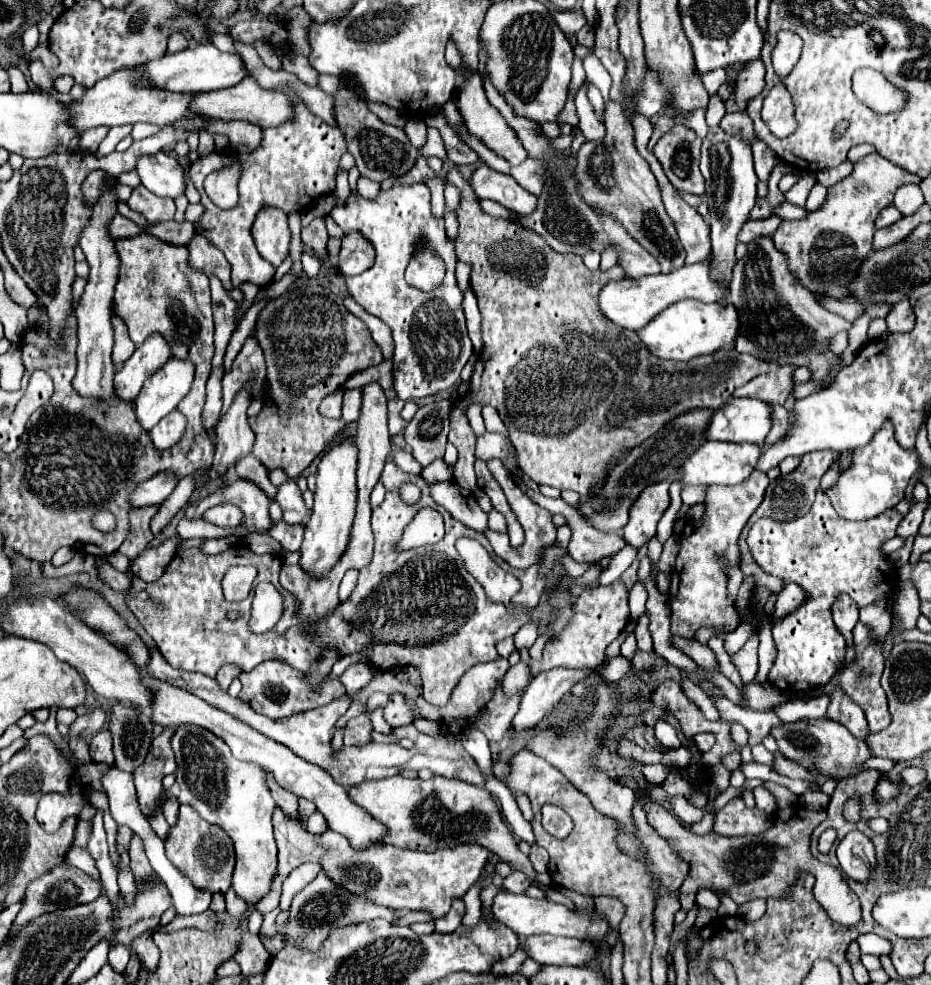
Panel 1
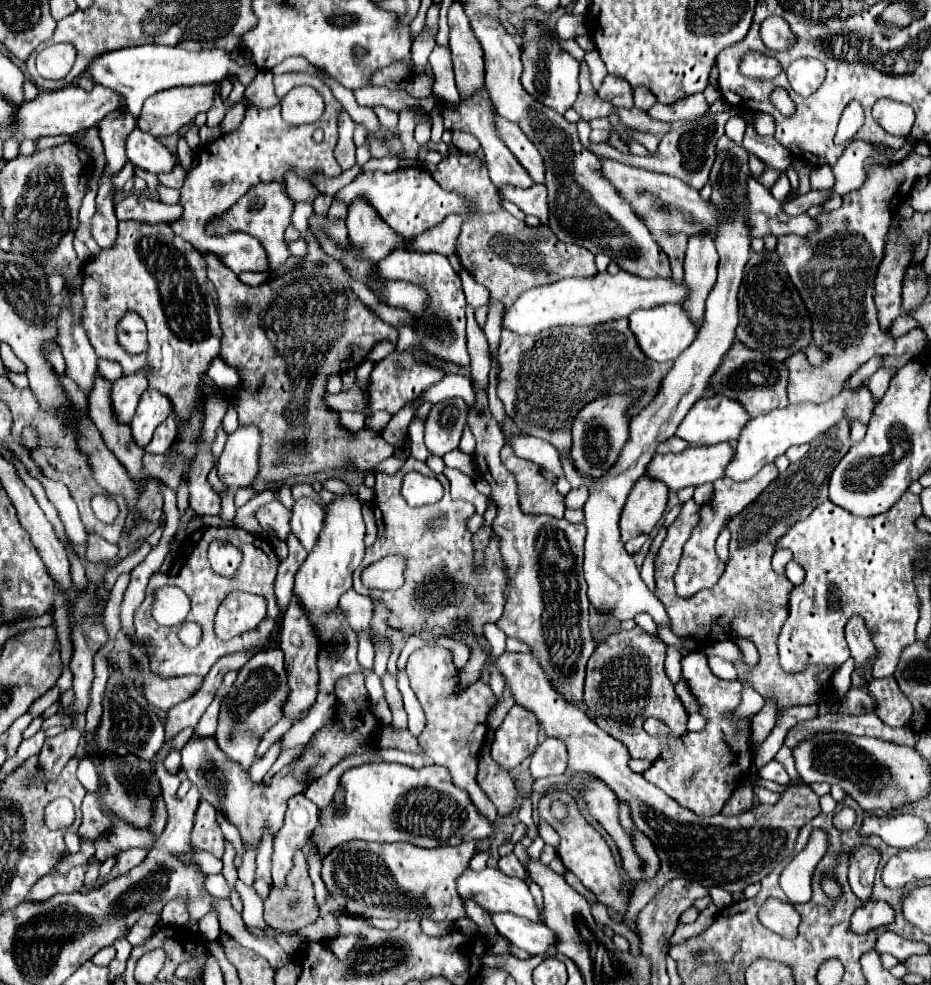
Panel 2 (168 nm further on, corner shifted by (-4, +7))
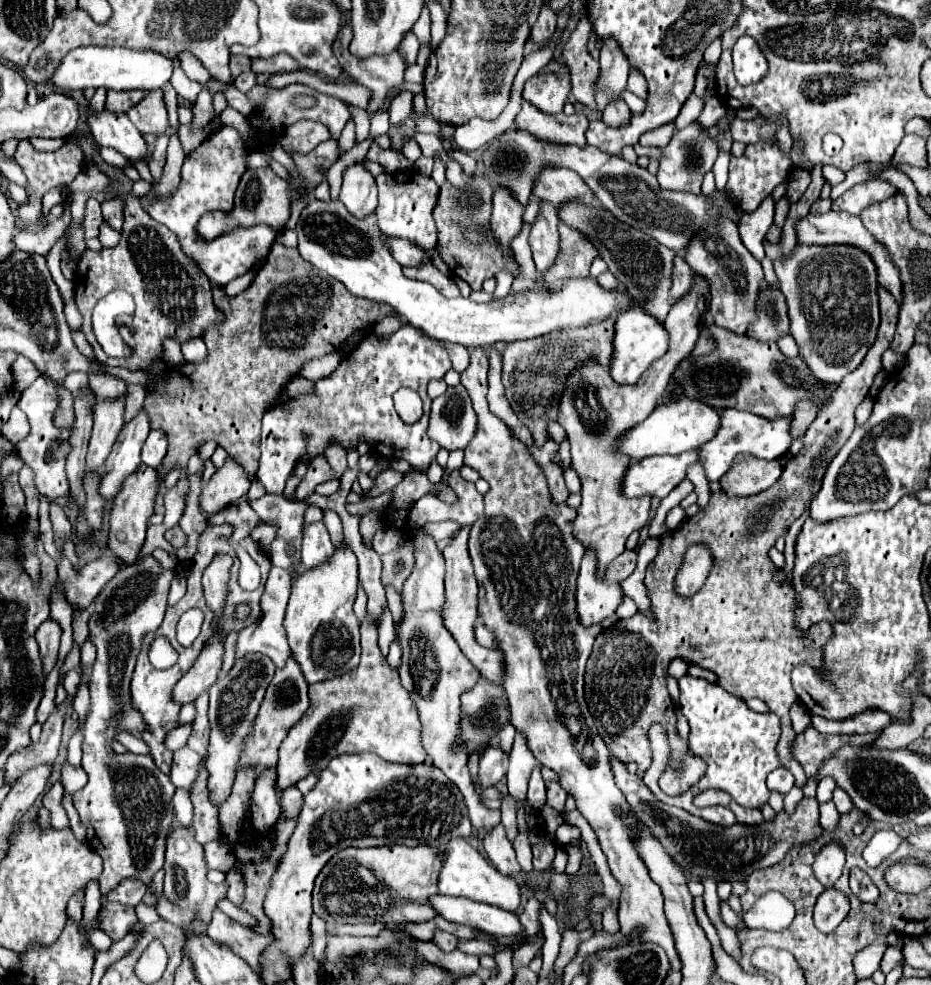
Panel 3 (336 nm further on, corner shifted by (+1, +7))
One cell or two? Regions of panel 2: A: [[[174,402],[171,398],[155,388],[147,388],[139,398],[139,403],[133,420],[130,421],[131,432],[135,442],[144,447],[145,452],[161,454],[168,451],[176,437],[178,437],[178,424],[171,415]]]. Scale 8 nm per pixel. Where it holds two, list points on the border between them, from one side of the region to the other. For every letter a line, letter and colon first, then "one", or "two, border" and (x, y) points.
A: two, border (170, 415), (154, 430), (144, 448)

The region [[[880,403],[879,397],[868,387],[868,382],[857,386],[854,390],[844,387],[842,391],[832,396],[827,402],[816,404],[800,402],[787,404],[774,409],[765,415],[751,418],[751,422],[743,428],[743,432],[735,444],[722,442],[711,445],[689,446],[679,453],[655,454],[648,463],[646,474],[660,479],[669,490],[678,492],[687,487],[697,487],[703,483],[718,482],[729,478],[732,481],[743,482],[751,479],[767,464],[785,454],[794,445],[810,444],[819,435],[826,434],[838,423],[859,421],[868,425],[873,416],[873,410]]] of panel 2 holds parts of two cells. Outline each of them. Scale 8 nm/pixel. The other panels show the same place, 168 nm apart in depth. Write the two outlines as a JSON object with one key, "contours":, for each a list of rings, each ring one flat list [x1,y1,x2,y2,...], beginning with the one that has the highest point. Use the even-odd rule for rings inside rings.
{"contours":[[[868,382,857,386,854,390,844,387,842,391,832,396,827,402,816,404,800,402,787,404,785,407,774,409,765,415,751,418,751,422,743,428,743,432,735,442,736,454,729,467,726,478,732,481,743,482,751,479,758,471,767,464,774,463,774,459,785,454,794,445,810,444,819,435,826,434,838,423,847,421,859,421,868,425,873,416,873,410,880,403,879,397,868,387]],[[722,442,711,445,689,446,679,453,655,454,648,463,646,474,655,479,660,479,669,490,678,492,687,487,697,487,703,483,718,482,726,478,727,467,735,458,735,444]]]}

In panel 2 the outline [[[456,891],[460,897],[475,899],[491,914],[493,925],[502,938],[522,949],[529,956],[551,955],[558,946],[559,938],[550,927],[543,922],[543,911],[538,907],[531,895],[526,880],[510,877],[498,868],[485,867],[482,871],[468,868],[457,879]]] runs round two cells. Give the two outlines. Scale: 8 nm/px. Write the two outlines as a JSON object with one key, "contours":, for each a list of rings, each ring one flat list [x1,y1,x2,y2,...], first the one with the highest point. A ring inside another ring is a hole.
{"contours":[[[487,866,478,872,468,868,457,879,456,891,460,897,475,899,489,914,512,914,530,919,532,922,540,922,543,919,543,911,531,895,526,880,505,875,498,868]],[[491,914,491,919,502,938,508,939,529,956,551,955,558,946,558,935,543,920,532,922,512,914]]]}

